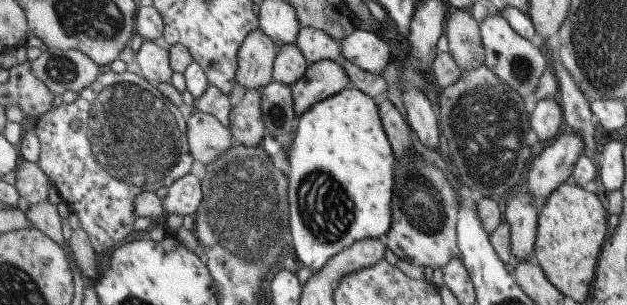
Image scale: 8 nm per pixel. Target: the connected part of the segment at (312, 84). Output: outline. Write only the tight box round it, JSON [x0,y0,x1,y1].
[289,60,348,119]

